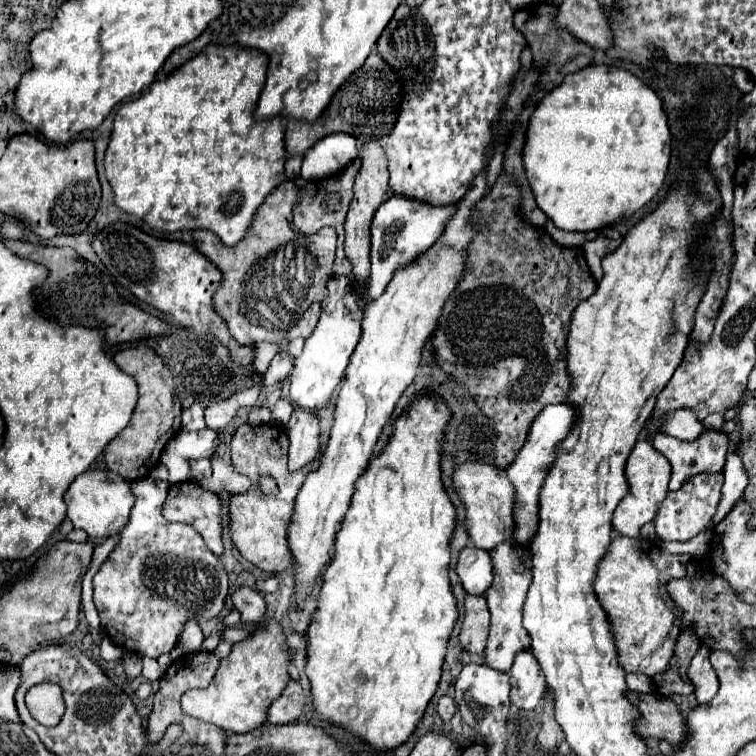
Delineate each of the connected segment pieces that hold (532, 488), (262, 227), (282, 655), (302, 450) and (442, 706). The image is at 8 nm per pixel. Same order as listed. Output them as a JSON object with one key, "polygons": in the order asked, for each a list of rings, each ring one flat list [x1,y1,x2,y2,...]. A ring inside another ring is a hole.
{"polygons":[[[557,403,557,405,549,405,545,407,539,415,537,415,537,421,533,421,531,429,529,429,529,437,521,449,521,453,517,453,513,465,509,465,507,469,507,477,509,481,513,483,515,487,515,507,513,507,513,521,515,521,515,531,513,531,513,539,523,545,525,541,531,541,533,539,533,533,537,531,537,513,539,513,539,491,541,491,541,485,547,477,547,469,553,461,553,453,555,453,555,445,567,435,567,431,571,429,573,425,573,417,575,417,575,411,565,405,565,403]],[[293,181,281,183,257,209,247,237,233,247,225,247,209,229,193,231,197,251,213,261,223,275,221,287,213,295,213,305,239,345,281,341,309,305,327,295,325,283,333,275,337,237,307,237,307,245,295,245,299,235,291,227,291,211,297,201,299,189],[289,245,293,251,285,253]],[[273,619,267,627,259,627,247,641,233,645,231,655,221,659,207,689,191,689,183,695,183,711,223,729,225,733,249,733,267,721,269,705,281,695,289,681,289,663,291,655,285,647,283,629]],[[295,409,285,433,289,437,289,471,299,471,319,455,319,419,305,409]],[[441,695,439,701,437,701,437,713,439,713,439,717,441,717,443,721,451,721,451,717,455,715,455,711,457,711,457,707,455,707,453,697]]]}

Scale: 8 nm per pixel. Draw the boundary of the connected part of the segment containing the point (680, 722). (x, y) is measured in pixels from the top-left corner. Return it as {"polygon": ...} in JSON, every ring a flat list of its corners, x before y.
{"polygon":[[627,691,627,699,639,707,639,721,635,725,637,735,667,739,673,747,681,743,685,737,685,719,681,717,675,703,667,697,659,697,653,693,635,693]]}

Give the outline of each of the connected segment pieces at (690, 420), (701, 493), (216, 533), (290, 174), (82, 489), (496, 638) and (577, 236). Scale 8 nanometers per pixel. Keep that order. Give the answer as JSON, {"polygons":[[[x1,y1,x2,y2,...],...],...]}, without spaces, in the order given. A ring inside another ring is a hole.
{"polygons":[[[677,409,667,417,663,425,663,433,671,437,679,437,681,441,695,441,703,433,703,425,695,419,693,411]],[[701,473,689,479,679,491,669,491,655,517,657,537,661,541,689,541,697,533,709,529,713,525,715,507,721,499,721,485,723,485,721,473,711,473,711,475]],[[195,483,171,485,161,515,171,523,185,523,197,529,217,557,223,553,221,543,221,503,211,491]],[[291,155,287,159,287,163,285,163,285,175,287,175,287,179,295,179,299,175,301,161,303,161,303,155]],[[85,471,81,473,65,493,67,503,67,517,73,521,75,527,87,531,91,539,107,539,119,533,133,509,135,497,131,493,131,485,113,471]],[[499,547,489,551,493,561,493,585,485,591,487,607,491,613,491,625,489,625,489,637,485,647,485,665,491,669,507,673,513,665,515,655,521,649,527,649,531,643,531,637,527,629,523,627,523,603,527,595,527,587,531,585,531,553,525,547]],[[547,221,545,229,553,237,553,241,557,241,557,243,561,243,565,247,581,247,581,245,585,245,585,241,591,239,591,233,569,233,569,231,557,229,553,225,553,221]]]}

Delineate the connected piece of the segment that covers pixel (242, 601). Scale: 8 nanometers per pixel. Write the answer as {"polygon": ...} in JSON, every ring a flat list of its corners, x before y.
{"polygon":[[241,587,235,591,233,605,235,605,235,609,241,611,241,621,249,623,249,625,261,623,265,617,265,611,267,611,267,603,265,603,263,595,249,587]]}

